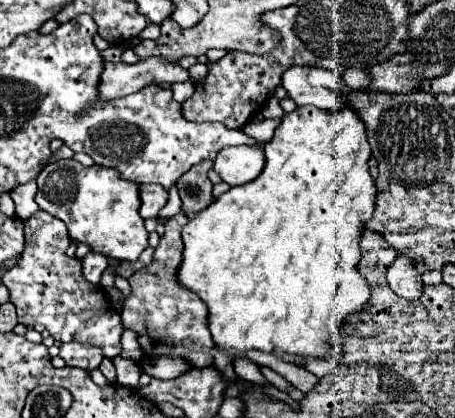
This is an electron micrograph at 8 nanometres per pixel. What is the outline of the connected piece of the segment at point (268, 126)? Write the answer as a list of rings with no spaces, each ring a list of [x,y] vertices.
[[[282,117],[261,122],[249,122],[241,130],[259,142],[267,143],[273,138],[274,131],[279,126],[281,119]]]

